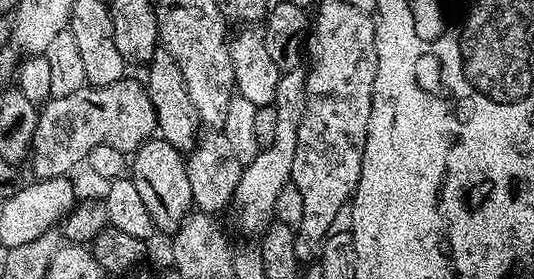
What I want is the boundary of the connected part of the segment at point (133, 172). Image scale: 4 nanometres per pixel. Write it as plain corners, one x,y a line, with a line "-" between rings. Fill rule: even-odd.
149,139
131,158
130,176
134,187
138,187
140,198
145,201
150,219
154,219
157,230
161,234
174,235
194,209
190,195
190,175
186,175
185,154
170,147
170,143

